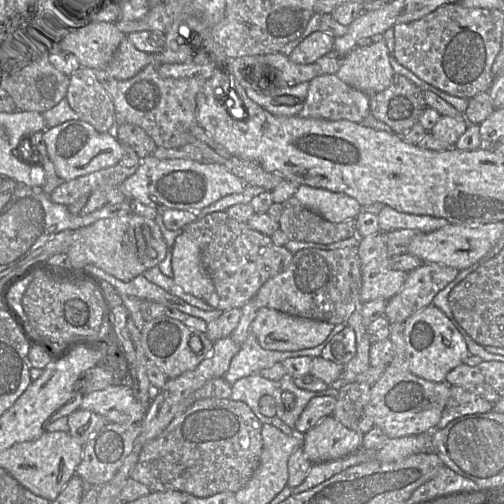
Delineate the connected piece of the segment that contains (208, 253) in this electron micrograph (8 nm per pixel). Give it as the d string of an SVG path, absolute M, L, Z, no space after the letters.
M226 211L207 214L182 230L195 239L201 262L214 284L214 291L204 300L221 311L241 309L254 298L267 280L290 265L294 255L285 246L275 245L271 236L251 229L247 223L232 219Z

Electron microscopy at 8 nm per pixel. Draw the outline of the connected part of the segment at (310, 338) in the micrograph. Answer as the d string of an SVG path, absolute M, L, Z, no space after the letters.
M263 307L258 309L251 324L251 333L263 349L297 351L323 343L334 326L324 321L292 316Z

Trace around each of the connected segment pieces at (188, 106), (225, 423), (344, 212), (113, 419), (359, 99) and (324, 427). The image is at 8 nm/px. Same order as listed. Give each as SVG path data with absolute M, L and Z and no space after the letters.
M148 64L138 74L128 80L117 80L107 74L105 69L94 70L97 80L110 95L115 107L115 125L134 124L144 129L153 139L157 147L179 148L188 143L188 132L196 120L196 98L204 85L202 76L189 78L167 78L158 72L160 65Z
M205 398L197 400L186 411L174 418L168 427L142 448L130 478L146 485L151 492L180 491L205 498L217 493L236 493L256 472L262 454L262 422L242 401Z
M300 185L294 196L305 207L333 223L357 218L362 209L353 197L325 188Z
M114 384L83 396L80 409L103 416L108 423L133 424L144 418L148 405L141 404L130 385Z
M322 74L309 81L308 96L298 116L361 124L368 114L366 93L345 84L335 74Z
M330 415L304 434L303 450L312 464L329 462L361 449L363 437Z

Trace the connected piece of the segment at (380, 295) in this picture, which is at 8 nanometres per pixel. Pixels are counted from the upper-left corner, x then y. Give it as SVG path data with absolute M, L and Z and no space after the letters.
M378 232L360 238L358 255L361 261L362 289L364 303L375 300L389 300L402 288L407 273L391 269L387 250L387 233Z

